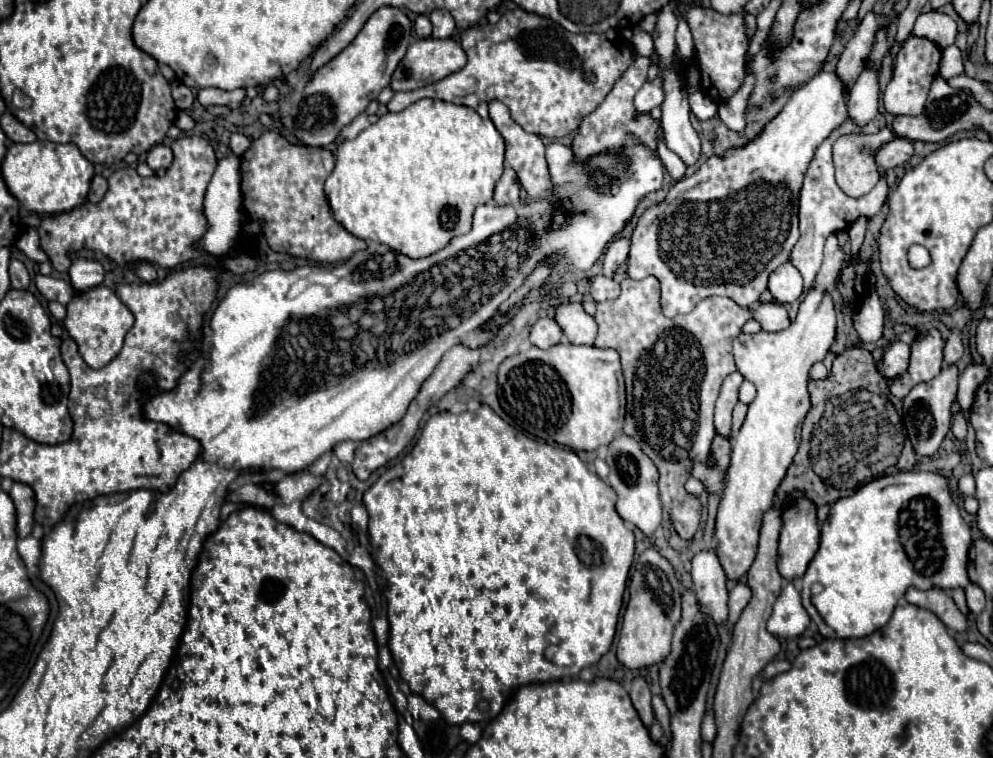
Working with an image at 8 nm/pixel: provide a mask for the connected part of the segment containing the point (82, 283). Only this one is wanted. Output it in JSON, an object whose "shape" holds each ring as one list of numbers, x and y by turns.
{"shape":[[75,259,69,267,69,281,75,291,87,291,103,283,105,271,99,261,93,259]]}

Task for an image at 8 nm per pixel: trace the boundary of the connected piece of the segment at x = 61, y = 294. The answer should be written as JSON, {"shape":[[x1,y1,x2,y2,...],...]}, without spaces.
{"shape":[[37,273,35,275,35,285,47,301,59,301,61,305,67,305,67,301,73,295,71,285,65,279,59,279,59,277,53,277,53,275]]}

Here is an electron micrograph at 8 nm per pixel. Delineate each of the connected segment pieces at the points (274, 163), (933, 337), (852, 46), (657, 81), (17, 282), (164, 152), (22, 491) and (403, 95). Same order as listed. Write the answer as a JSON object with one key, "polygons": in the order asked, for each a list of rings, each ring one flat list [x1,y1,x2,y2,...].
{"polygons":[[[267,131,241,155,243,207,263,227,273,251,319,263,341,263,365,249,365,241,347,233,331,215,323,183,335,167,329,149,293,145,279,133]],[[931,329,925,335,919,335,911,345,909,369,903,375,891,379,889,391,895,397,903,399,917,383,931,381,941,371,943,345,945,341,937,329]],[[869,11,861,19,857,31,853,33,849,43,845,45,845,51,841,53,841,59,839,59,839,65,837,65,837,75,845,83,847,91,853,87,855,79,859,77,859,73,863,71,863,67,869,59,869,53,871,53,873,43,875,43,877,27,879,27,877,17,875,17,875,13]],[[657,53,651,55,651,63,657,65,659,73,657,73,657,77,653,81,645,81,645,85,635,95,633,105,635,105,637,113,649,113,653,107,661,107,661,103,665,99,665,93,663,93,663,71,661,71,661,61,659,61]],[[11,259,11,263,9,263,9,279,11,279,13,289,27,289,29,273,27,273,27,269,25,269,25,265,21,261]],[[155,145,147,151,147,165,157,171,157,169,167,169,173,161,173,153,171,147,167,145]],[[13,483,11,487,11,499,17,509,17,535,19,539,27,537,33,527,33,509,35,509,35,493,29,485]],[[425,87,425,91,421,91,421,89,419,89,419,91,399,91,399,93,395,93,393,99,387,103,387,109,393,111,393,113,397,113,397,111,405,109,407,105,415,103,421,95,427,95,427,87]]]}

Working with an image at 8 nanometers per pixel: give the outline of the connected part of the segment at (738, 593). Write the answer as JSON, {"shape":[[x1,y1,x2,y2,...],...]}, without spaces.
{"shape":[[737,583,729,593,729,623,735,623,743,611,743,607,751,599,751,589,745,583]]}

